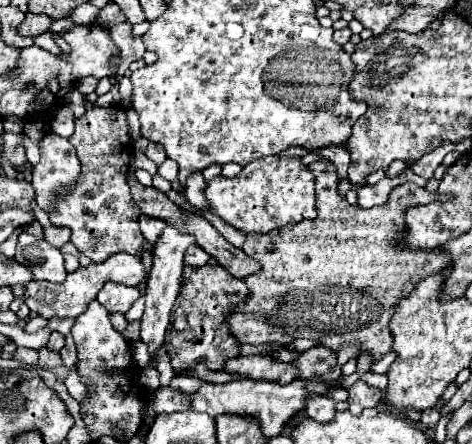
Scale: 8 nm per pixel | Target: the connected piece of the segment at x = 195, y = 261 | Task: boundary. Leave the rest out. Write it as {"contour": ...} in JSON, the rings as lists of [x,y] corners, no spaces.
{"contour":[[[192,244],[192,246],[186,250],[184,266],[202,266],[202,264],[206,264],[206,262],[208,262],[208,258],[210,258],[210,256],[208,256],[200,246]]]}

